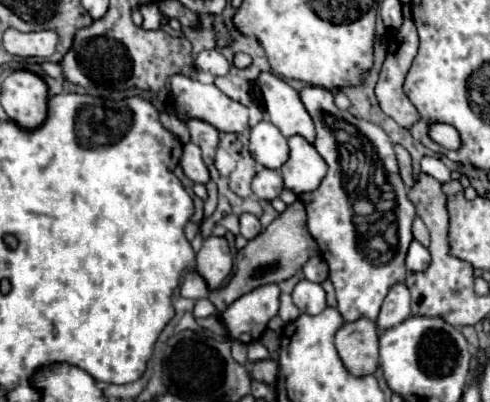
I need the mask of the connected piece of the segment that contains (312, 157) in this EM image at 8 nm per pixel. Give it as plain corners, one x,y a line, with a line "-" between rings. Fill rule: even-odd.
299,135
289,139
289,149
291,155
279,169
285,189
293,191
297,197
315,191
327,173
327,163
323,163
323,157
315,151
315,147

